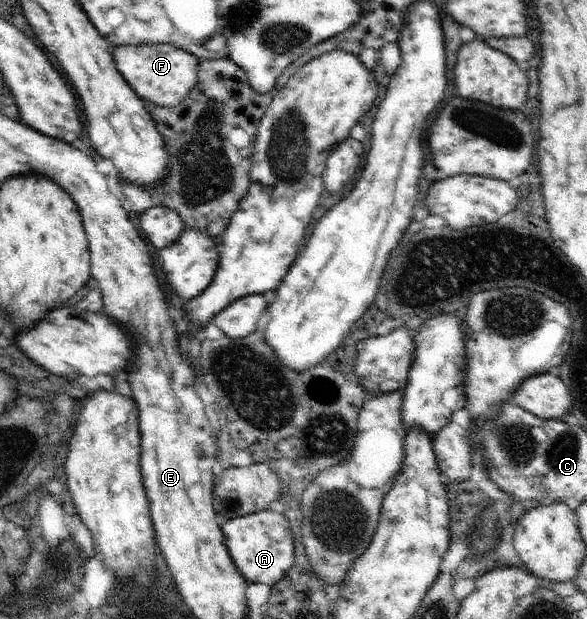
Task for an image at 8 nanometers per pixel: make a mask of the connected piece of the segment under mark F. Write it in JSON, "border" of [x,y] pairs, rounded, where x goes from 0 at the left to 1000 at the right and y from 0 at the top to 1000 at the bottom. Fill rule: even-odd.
{"border":[[[293,71],[208,73],[208,76],[198,74],[191,84],[198,108],[227,145],[242,160],[261,168],[283,173],[302,171],[324,153],[337,134],[342,97],[303,74]]]}

